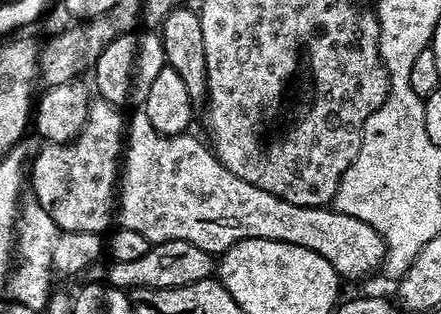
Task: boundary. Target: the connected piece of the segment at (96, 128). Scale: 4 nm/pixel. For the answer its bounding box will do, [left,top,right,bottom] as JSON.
[31,98,386,281]

